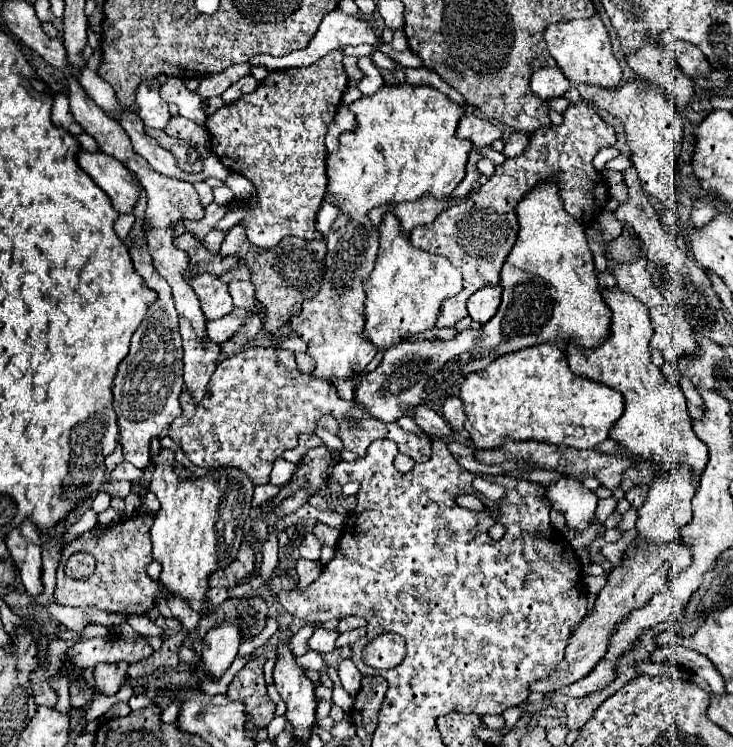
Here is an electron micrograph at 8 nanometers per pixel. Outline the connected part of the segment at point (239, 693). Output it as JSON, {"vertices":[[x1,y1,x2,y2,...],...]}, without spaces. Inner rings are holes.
{"vertices":[[264,656,248,662,230,682,228,698,244,704,244,712,250,716,252,724,258,729,267,728,274,718,275,703,266,694,264,682]]}

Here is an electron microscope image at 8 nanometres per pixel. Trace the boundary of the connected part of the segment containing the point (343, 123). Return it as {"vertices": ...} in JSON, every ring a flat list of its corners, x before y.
{"vertices":[[342,104,342,106,338,108,338,112,336,112,334,122,328,126,328,134,326,134,326,150,328,150,328,152,336,150,336,146,338,146,338,136,340,136,343,131,354,130,355,127,356,118,354,118,352,110,350,110,346,104]]}

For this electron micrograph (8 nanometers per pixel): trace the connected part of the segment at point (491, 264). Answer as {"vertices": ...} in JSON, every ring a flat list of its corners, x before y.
{"vertices":[[584,102,570,104,564,112,564,122,558,128,536,130,530,136,530,144,526,146,526,150,520,156,506,158,500,166,496,166,494,176,480,188,478,194,470,196,462,204,448,208,432,224,418,226,418,230,410,234,410,242,414,244,414,248,430,246,432,254,448,258,454,266,460,266,460,272,464,274,464,288,456,298,448,298,448,302,444,302,442,314,436,324,438,328,454,326,458,320,468,316,466,300,478,288,498,286,498,274,518,236,518,218,514,208,540,182,540,174,544,174,544,180,556,180,564,210,568,210,568,214,576,222,580,222,582,226,590,226,598,220,610,194,602,174,594,168,592,158,602,146,614,144,614,128,608,126,596,114,596,110,592,110]]}

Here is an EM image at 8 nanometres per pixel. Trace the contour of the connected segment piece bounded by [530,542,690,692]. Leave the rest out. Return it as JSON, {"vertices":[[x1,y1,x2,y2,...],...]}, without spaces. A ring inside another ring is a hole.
{"vertices":[[676,542,668,546,644,546,644,550,638,552,628,550,624,564,610,572,608,584,602,588,602,592,594,602,594,610,580,622,578,628,574,628,570,642,566,646,564,660,556,666,556,670,548,678,532,682,530,692,552,692,558,690,560,686,568,686,584,678,584,674,588,674,588,670,592,670,592,666,596,666,596,662,600,662,600,658,604,656,604,650,608,646,608,634,612,634,612,626,620,622,620,618,624,618,628,610,644,606,644,602,648,602,648,598,652,598,656,590,664,588,668,574,674,570,684,570,688,562,690,562,690,554,686,550,680,550]]}

